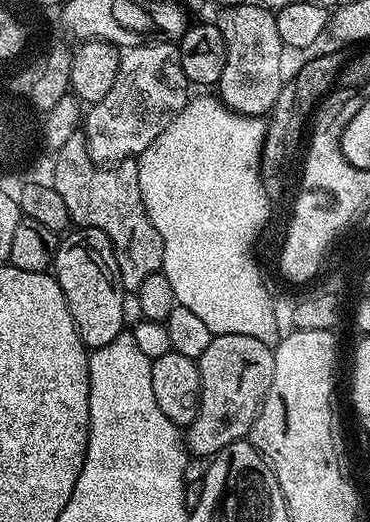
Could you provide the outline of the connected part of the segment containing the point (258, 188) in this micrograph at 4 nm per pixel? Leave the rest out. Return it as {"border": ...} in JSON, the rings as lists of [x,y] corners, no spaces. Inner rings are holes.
{"border":[[[209,93],[202,95],[202,99],[190,98],[188,105],[174,115],[167,129],[137,159],[143,205],[163,237],[163,273],[175,289],[178,304],[203,317],[214,335],[242,335],[269,341],[278,334],[277,315],[252,255],[253,242],[269,219],[270,192],[260,173],[266,120],[240,115],[230,111],[220,98]]]}

